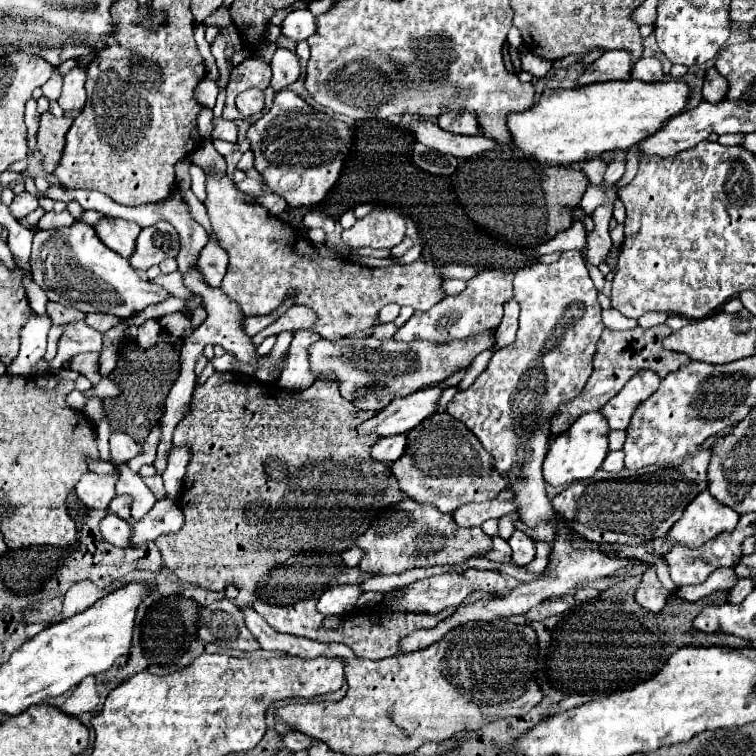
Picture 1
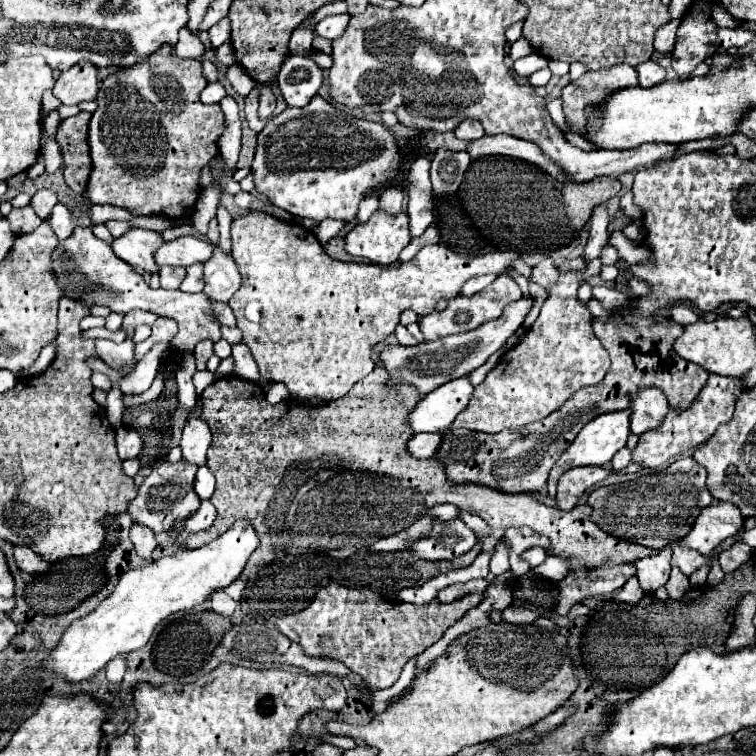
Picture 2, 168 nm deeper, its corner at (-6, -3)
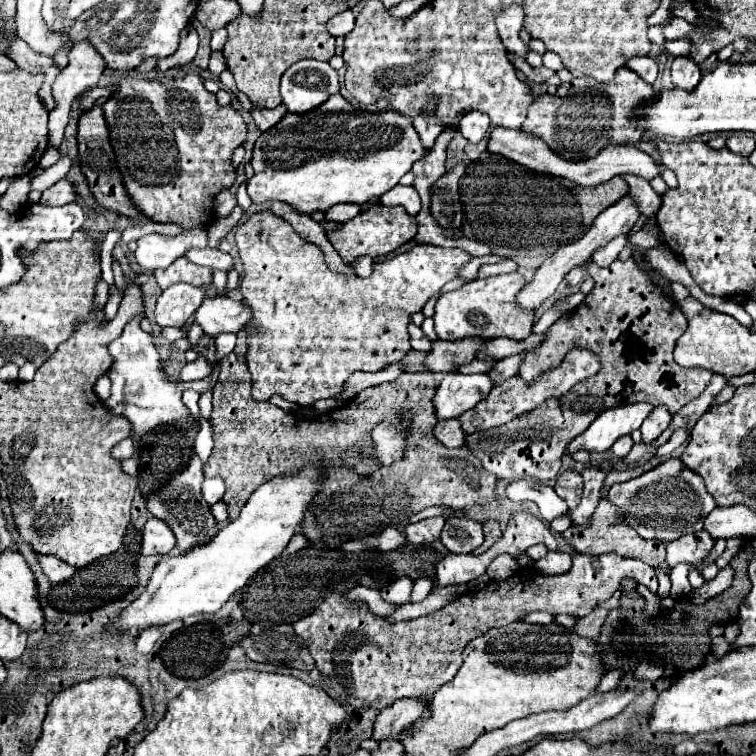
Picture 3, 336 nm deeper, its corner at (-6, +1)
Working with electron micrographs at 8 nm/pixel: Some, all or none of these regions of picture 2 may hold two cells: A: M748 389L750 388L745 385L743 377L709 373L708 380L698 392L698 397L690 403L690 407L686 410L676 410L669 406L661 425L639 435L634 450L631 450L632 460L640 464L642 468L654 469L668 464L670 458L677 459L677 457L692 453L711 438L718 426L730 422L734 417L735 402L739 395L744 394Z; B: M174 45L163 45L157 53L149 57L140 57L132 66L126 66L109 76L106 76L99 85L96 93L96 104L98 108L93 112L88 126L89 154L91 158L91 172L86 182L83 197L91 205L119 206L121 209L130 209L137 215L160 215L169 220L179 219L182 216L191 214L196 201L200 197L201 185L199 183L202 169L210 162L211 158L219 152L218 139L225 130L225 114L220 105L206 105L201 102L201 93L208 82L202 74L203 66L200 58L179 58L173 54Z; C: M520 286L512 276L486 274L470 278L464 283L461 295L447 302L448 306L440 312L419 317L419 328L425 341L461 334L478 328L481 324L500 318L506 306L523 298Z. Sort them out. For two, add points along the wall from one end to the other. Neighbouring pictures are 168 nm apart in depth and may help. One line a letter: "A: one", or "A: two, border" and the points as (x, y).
A: one
B: one
C: two, border (497, 275), (480, 291), (470, 296), (461, 295)

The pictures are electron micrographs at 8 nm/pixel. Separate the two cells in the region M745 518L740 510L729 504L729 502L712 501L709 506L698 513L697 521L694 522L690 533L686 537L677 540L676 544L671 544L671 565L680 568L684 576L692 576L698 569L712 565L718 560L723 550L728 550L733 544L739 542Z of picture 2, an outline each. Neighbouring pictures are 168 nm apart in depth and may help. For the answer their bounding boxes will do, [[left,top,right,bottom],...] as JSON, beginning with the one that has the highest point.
[[676,501,745,556],[671,533,741,577]]

